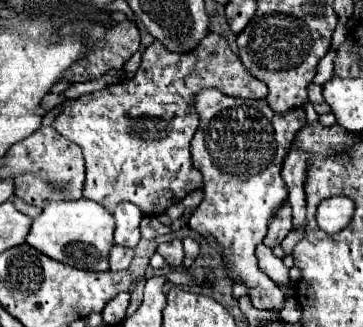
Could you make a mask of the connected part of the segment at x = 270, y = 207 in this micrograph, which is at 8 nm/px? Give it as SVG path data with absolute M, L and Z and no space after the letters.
M216 88L202 90L196 96L196 110L200 114L200 126L192 138L192 164L204 176L204 200L190 216L188 226L202 236L212 236L220 246L226 260L226 272L232 282L240 282L248 288L248 296L258 310L282 310L284 292L258 268L254 250L266 236L268 220L286 200L286 184L282 184L282 162L296 132L306 124L306 112L302 108L290 110L284 116L276 114L266 100L242 100L230 98Z

